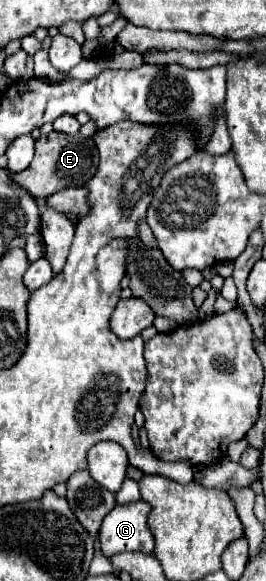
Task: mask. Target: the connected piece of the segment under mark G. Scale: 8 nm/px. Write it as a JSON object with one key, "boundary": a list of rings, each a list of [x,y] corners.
{"boundary":[[[139,500],[127,506],[115,506],[105,516],[99,536],[103,556],[111,558],[121,552],[153,552],[155,540],[147,526],[149,508],[147,502]]]}

